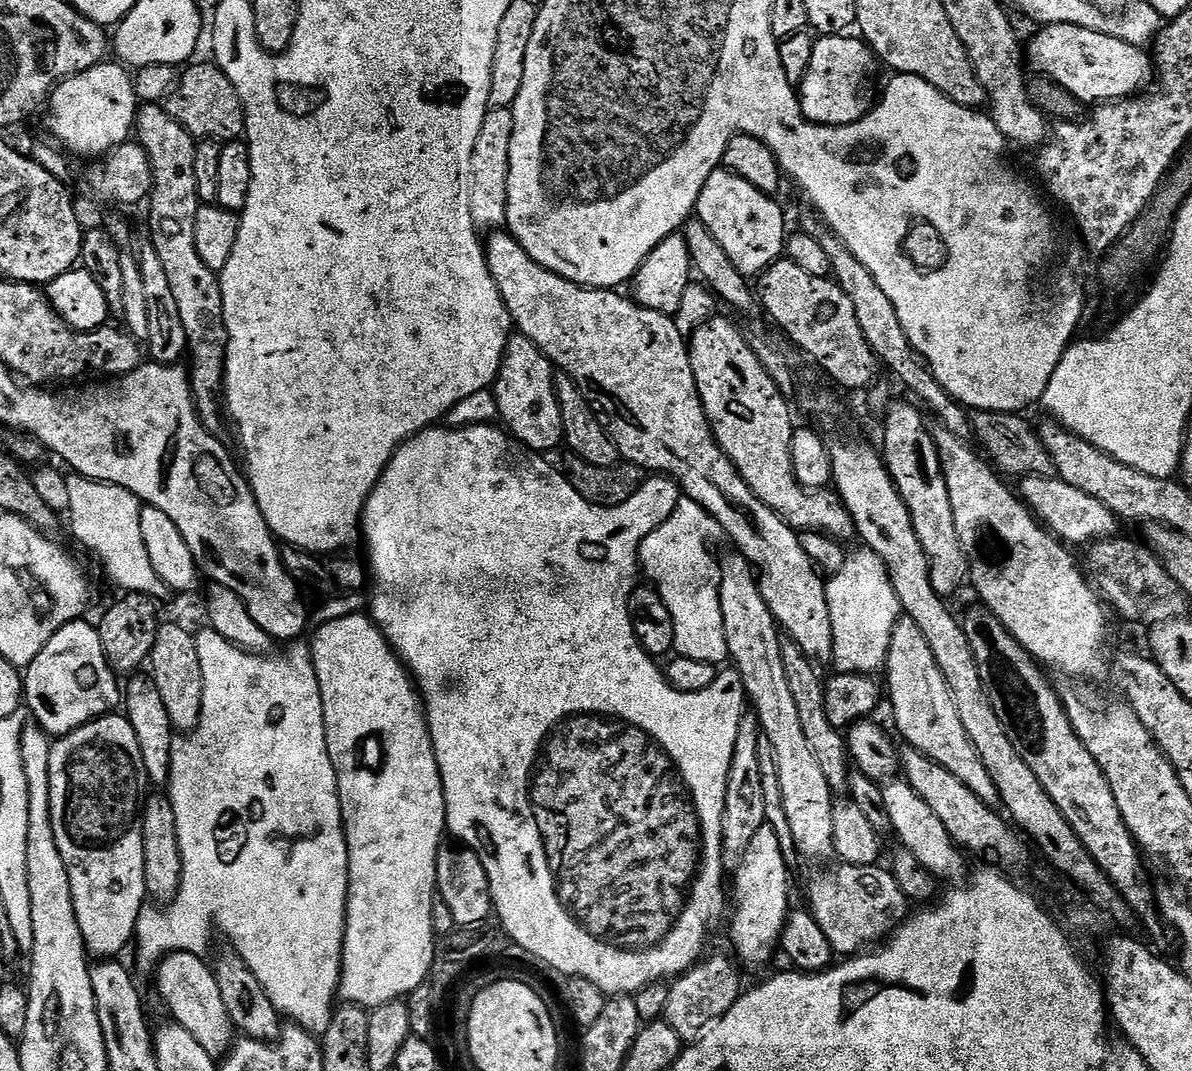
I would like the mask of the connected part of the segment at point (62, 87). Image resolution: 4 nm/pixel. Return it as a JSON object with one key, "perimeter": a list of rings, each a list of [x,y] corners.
{"perimeter":[[[102,71],[83,72],[64,79],[48,98],[46,113],[51,139],[63,145],[73,157],[103,158],[120,144],[129,143],[133,135],[138,111],[133,77],[124,72]]]}

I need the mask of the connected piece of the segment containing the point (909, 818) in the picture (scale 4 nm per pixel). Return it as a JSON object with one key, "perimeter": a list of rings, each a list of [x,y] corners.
{"perimeter":[[[903,778],[889,779],[887,783],[885,783],[883,787],[881,787],[881,798],[882,798],[882,806],[885,807],[885,812],[890,816],[890,821],[894,830],[895,839],[898,838],[901,840],[902,843],[904,843],[901,844],[903,851],[909,852],[910,854],[914,854],[914,858],[920,863],[920,865],[922,865],[922,867],[924,867],[927,872],[931,872],[933,877],[936,878],[941,878],[940,876],[945,876],[946,879],[952,880],[955,878],[956,875],[959,874],[960,871],[963,870],[964,860],[962,857],[960,857],[960,855],[962,855],[961,849],[958,847],[956,841],[952,839],[952,835],[949,834],[948,831],[946,830],[946,826],[942,826],[942,822],[938,822],[938,816],[934,814],[932,810],[930,810],[930,806],[926,806],[926,802],[922,802],[922,798],[918,798],[918,794],[916,793],[915,790],[911,788],[911,786],[909,786],[907,780]]]}

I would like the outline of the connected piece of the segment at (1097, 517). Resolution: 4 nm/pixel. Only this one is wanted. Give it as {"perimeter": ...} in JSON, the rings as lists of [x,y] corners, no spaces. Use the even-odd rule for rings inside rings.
{"perimeter":[[[1033,474],[1023,477],[1019,484],[1021,490],[1024,491],[1023,503],[1034,513],[1035,519],[1043,527],[1045,524],[1049,528],[1045,529],[1053,537],[1063,541],[1065,545],[1084,544],[1083,546],[1088,546],[1095,541],[1117,535],[1118,517],[1110,510],[1106,510],[1106,506],[1102,506],[1098,498],[1090,498],[1090,494],[1082,494],[1082,490],[1074,490],[1074,486],[1070,486],[1064,480]]]}

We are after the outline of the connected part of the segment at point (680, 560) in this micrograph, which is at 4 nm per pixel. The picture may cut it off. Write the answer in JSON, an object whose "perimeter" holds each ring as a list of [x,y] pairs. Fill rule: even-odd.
{"perimeter":[[[684,498],[684,499],[681,499],[680,504],[674,510],[674,514],[672,515],[672,517],[669,518],[669,520],[667,520],[666,522],[662,522],[660,525],[658,525],[656,527],[656,529],[654,529],[654,531],[652,531],[652,533],[650,535],[648,535],[647,538],[642,541],[642,543],[640,543],[640,568],[642,569],[642,572],[645,572],[645,574],[648,575],[649,578],[653,580],[653,581],[652,580],[649,580],[649,581],[651,581],[651,583],[654,585],[656,591],[659,592],[662,599],[666,602],[666,610],[670,610],[670,618],[672,619],[672,622],[674,624],[674,642],[676,643],[676,647],[674,649],[675,655],[676,656],[685,656],[686,658],[696,658],[696,660],[698,662],[710,662],[711,664],[715,664],[717,666],[723,665],[722,664],[723,660],[726,660],[726,652],[725,652],[725,649],[726,649],[726,630],[724,628],[720,627],[720,623],[722,622],[722,606],[720,605],[720,581],[718,579],[718,571],[716,572],[716,560],[714,557],[712,557],[711,550],[708,549],[708,543],[710,543],[711,540],[715,538],[715,536],[719,537],[720,535],[721,535],[721,530],[720,530],[719,522],[716,521],[715,518],[713,518],[713,516],[710,515],[708,513],[708,511],[706,509],[704,509],[700,504],[695,504],[695,502],[693,502],[693,500]],[[711,640],[712,640],[713,652],[699,652],[696,649],[692,649],[692,648],[700,648],[703,646],[703,644],[710,643]]]}

